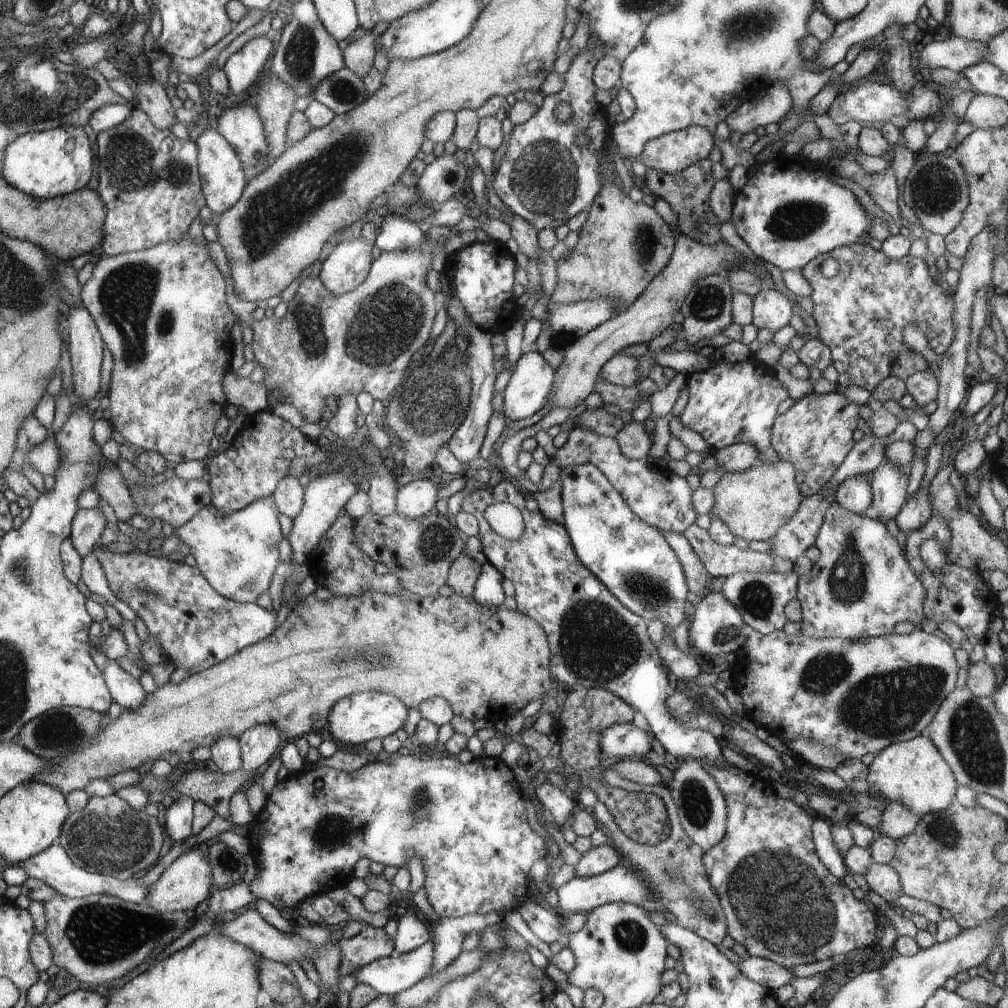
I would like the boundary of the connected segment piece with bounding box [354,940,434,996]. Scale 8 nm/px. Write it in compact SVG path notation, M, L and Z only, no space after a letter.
M428 940L412 952L366 964L366 967L354 972L354 976L358 983L377 989L379 995L394 996L424 978L432 970L432 964L434 945Z

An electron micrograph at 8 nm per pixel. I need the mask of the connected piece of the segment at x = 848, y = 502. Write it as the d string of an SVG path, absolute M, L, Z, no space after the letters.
M864 475L846 478L837 486L834 498L836 504L848 512L864 516L869 513L872 504L871 482L868 482Z

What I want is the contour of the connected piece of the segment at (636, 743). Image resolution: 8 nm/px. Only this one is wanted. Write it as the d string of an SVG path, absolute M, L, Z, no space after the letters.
M633 723L610 726L600 736L602 754L621 759L646 756L652 750L652 737Z

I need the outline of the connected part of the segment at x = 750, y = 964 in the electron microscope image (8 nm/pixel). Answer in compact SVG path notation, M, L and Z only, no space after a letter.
M760 957L744 958L737 966L748 980L774 988L775 991L794 980L791 969Z

